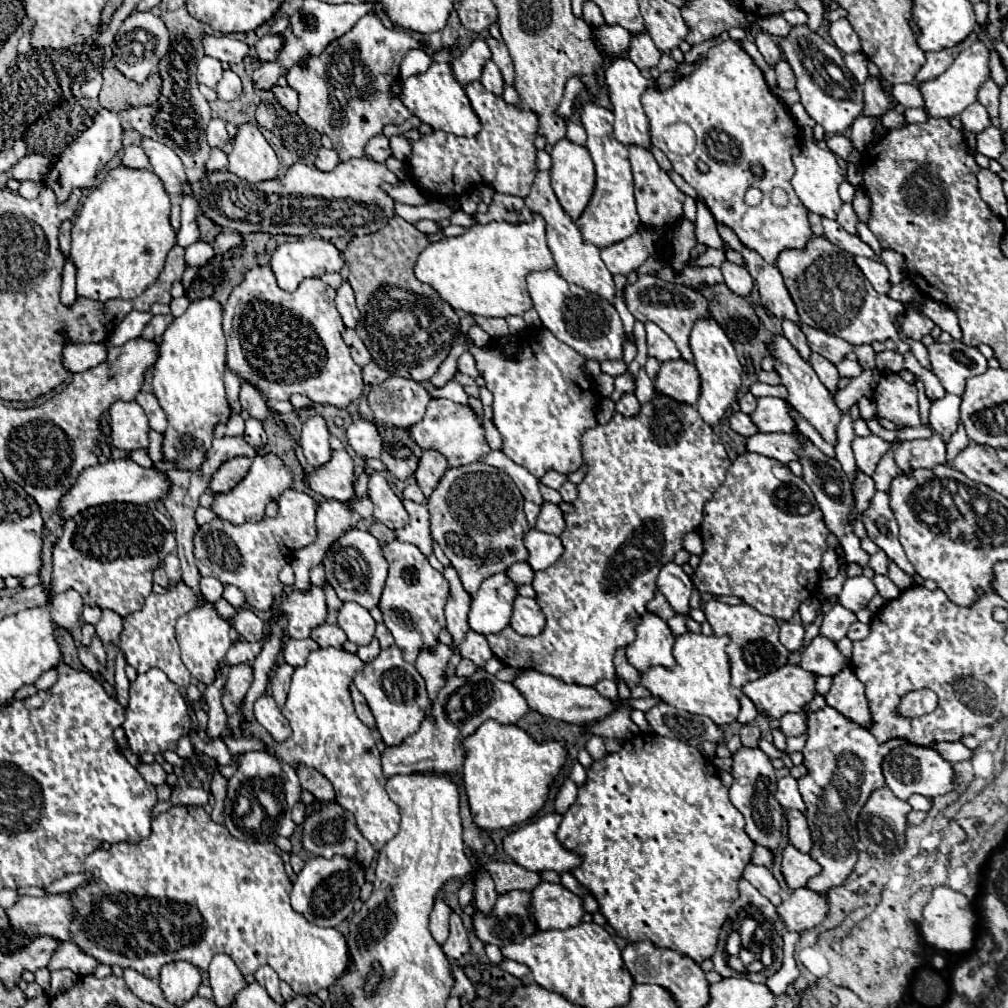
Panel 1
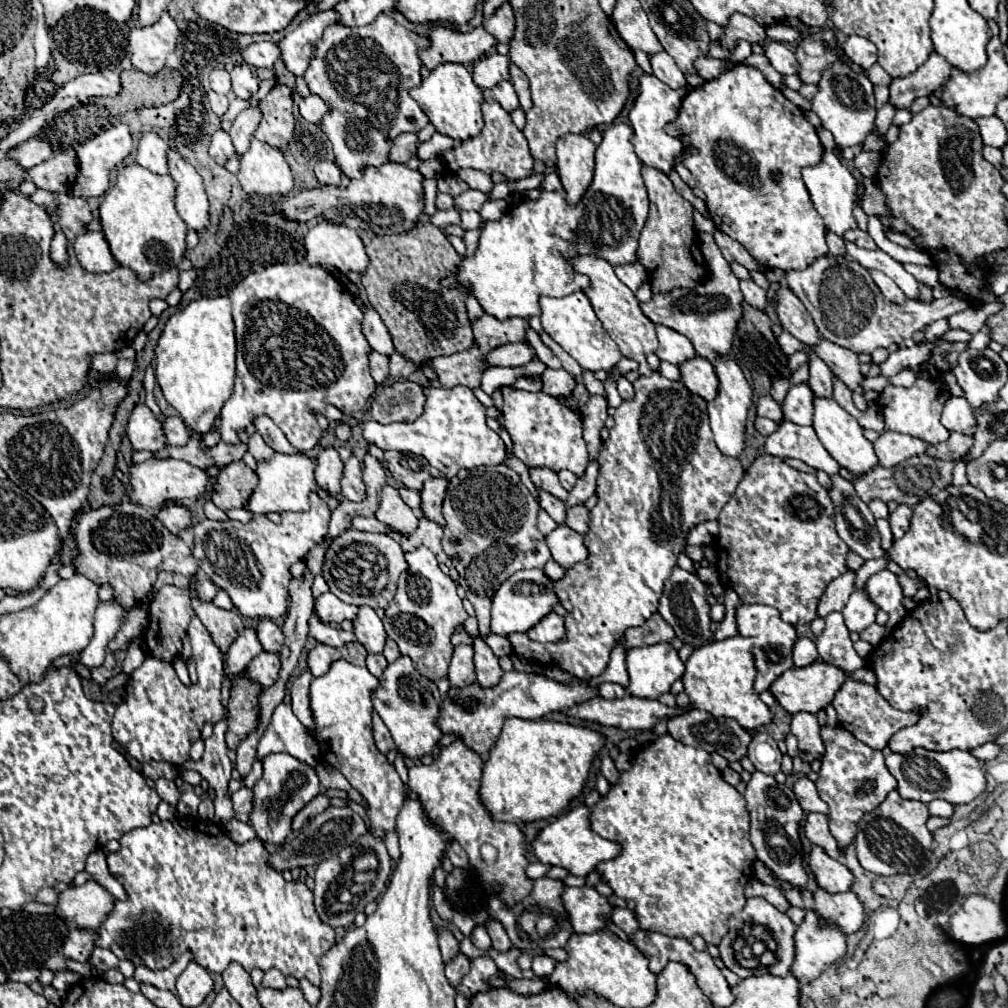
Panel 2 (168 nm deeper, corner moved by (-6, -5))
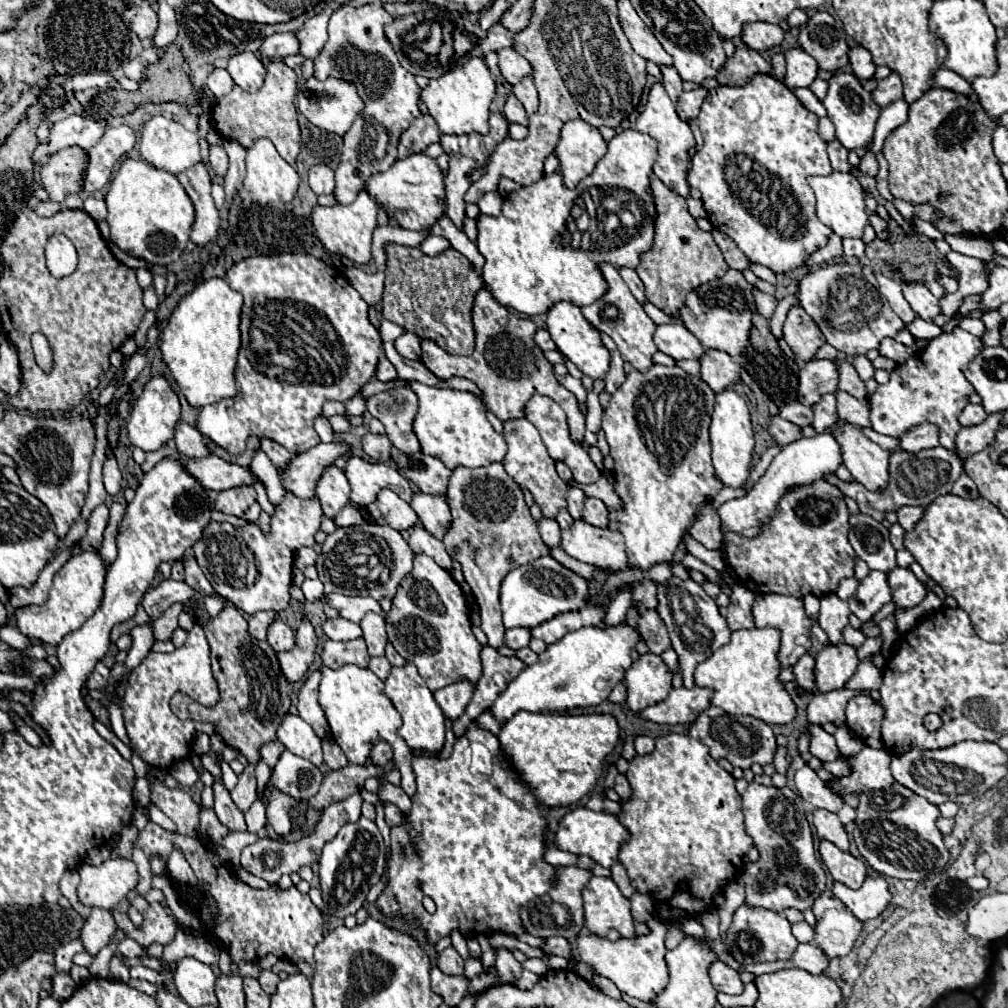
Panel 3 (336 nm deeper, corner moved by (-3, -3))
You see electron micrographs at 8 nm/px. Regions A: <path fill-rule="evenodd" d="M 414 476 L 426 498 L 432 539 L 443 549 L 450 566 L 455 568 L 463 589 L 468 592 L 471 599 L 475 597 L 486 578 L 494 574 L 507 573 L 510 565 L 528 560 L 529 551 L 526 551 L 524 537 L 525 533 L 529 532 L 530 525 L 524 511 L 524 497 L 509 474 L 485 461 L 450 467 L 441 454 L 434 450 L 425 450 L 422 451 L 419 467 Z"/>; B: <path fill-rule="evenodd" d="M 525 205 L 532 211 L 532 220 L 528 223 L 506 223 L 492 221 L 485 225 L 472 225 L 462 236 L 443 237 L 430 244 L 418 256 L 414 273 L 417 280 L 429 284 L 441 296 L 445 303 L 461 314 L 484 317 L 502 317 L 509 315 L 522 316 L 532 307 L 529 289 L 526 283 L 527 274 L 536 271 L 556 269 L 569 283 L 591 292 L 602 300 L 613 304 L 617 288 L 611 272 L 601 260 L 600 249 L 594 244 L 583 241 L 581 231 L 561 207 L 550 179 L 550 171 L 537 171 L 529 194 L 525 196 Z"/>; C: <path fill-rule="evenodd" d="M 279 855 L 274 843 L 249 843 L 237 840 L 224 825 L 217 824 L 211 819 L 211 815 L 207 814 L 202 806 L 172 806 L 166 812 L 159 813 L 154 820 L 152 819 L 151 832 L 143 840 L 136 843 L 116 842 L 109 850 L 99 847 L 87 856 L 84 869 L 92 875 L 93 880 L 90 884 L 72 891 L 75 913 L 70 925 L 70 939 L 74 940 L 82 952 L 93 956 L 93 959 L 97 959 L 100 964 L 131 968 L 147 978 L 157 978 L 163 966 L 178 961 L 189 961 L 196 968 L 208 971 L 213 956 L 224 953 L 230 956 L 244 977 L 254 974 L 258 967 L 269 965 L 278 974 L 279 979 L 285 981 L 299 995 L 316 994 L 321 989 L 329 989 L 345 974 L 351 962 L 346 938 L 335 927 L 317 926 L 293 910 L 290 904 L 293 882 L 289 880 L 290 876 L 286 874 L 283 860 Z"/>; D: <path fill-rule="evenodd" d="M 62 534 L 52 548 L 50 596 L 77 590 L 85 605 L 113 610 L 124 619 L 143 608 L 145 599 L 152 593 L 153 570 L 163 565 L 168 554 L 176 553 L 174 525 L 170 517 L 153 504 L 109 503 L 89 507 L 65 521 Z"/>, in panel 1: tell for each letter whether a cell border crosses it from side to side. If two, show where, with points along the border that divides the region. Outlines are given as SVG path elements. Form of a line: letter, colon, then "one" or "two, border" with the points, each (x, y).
A: two, border (450, 467), (444, 472), (430, 496), (426, 499)
B: two, border (532, 213), (537, 212), (545, 222), (545, 242), (556, 268)
C: one
D: one

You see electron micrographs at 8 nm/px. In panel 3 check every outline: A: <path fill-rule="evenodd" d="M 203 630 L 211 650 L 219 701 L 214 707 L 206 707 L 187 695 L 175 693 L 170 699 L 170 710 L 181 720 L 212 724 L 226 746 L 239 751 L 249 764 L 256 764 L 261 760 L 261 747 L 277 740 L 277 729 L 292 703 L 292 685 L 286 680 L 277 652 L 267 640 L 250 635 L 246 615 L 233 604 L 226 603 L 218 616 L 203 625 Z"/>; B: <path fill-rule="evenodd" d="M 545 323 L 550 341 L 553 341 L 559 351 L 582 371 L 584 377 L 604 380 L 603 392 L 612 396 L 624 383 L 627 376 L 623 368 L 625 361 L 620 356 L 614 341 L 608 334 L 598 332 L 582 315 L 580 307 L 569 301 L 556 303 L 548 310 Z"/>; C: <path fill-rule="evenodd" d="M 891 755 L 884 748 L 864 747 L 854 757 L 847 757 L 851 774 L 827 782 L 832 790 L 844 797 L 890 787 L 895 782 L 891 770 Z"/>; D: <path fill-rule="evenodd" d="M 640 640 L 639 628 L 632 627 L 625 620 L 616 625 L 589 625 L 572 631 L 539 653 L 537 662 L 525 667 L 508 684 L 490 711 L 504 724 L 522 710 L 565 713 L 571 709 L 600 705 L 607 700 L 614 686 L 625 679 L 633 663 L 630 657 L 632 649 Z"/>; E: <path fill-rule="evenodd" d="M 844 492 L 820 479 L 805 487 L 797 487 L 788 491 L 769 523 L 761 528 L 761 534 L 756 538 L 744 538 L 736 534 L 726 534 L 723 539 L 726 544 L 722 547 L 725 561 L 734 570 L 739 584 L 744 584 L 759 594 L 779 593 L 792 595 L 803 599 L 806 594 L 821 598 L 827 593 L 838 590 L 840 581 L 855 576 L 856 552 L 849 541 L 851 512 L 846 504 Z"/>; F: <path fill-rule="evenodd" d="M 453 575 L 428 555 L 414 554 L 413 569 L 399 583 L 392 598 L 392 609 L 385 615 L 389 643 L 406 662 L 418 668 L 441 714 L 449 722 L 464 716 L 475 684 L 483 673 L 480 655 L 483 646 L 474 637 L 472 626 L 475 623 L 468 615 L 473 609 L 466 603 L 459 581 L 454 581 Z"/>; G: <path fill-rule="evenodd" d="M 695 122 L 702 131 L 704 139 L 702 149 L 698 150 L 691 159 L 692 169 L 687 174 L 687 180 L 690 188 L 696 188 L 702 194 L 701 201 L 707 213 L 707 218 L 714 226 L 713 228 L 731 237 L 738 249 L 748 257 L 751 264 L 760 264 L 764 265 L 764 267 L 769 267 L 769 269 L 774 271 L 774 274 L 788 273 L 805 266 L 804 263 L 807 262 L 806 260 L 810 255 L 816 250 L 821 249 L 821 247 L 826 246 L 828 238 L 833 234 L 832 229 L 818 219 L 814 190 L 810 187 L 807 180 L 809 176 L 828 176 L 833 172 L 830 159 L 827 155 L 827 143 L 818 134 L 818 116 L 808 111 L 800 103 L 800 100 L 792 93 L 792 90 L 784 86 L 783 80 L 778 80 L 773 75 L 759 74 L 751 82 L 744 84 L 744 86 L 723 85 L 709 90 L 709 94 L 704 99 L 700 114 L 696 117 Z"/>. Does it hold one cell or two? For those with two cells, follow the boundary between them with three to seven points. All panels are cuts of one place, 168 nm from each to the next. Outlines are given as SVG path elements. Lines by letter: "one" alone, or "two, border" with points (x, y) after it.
A: one
B: two, border (600, 332), (601, 342), (610, 355), (607, 373), (603, 379)
C: one
D: one
E: one
F: two, border (474, 684), (469, 681), (457, 680), (433, 693)
G: one

